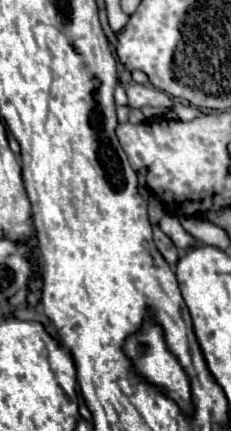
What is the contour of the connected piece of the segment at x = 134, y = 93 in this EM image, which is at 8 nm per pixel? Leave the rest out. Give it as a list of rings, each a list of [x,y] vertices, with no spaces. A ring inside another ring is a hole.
[[[131,83],[125,87],[125,93],[129,97],[129,105],[131,107],[145,107],[145,105],[151,105],[151,107],[167,107],[171,105],[171,97],[155,87],[145,87],[145,85],[137,85],[137,83]]]

